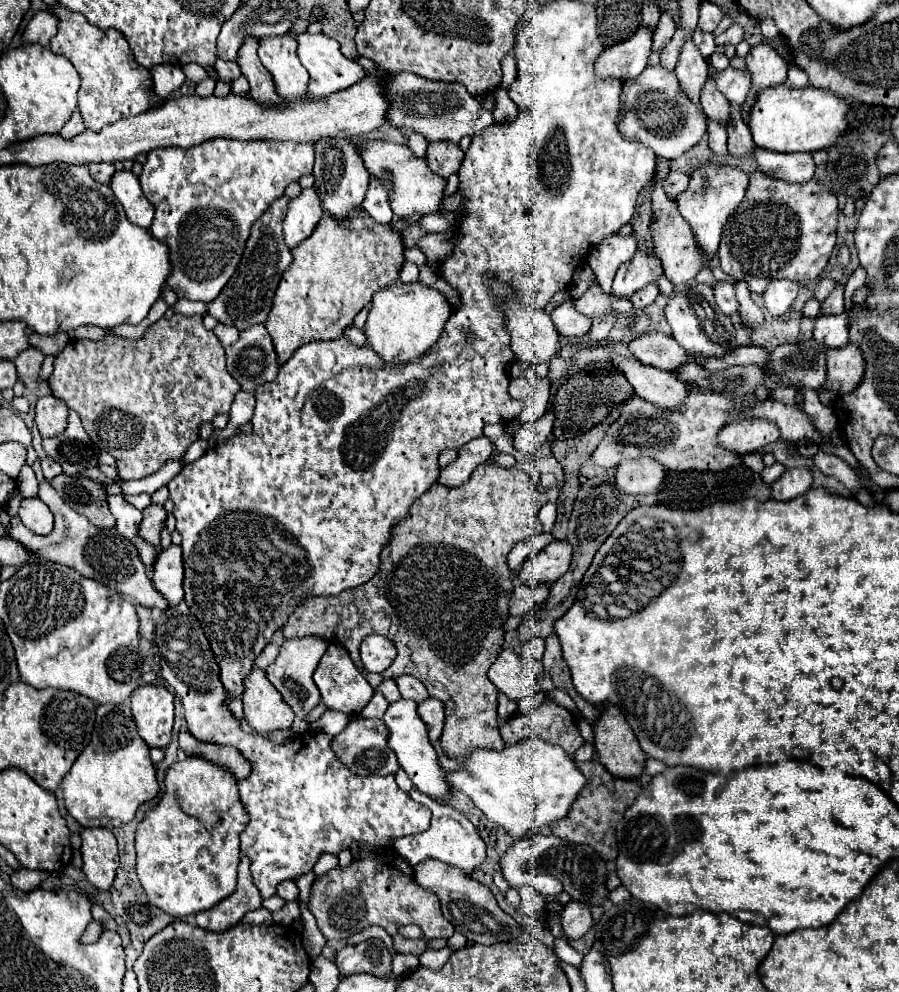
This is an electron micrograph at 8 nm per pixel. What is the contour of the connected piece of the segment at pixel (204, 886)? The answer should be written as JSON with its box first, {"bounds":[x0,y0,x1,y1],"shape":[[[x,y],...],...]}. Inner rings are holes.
{"bounds":[136,756,248,918],"shape":[[[188,756],[184,762],[176,762],[166,772],[166,792],[160,802],[146,812],[136,830],[136,872],[142,888],[148,894],[148,902],[158,906],[176,918],[188,918],[196,912],[208,910],[236,890],[236,868],[240,862],[240,832],[248,824],[248,814],[240,804],[236,778],[198,756]],[[178,790],[186,790],[186,802],[194,802],[194,816],[186,814],[180,806]]]}

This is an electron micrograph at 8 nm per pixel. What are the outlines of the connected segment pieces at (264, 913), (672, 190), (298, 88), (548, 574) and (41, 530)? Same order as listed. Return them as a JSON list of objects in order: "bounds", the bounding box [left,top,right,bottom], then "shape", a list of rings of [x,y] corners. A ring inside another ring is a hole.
[{"bounds":[242,908,274,926],"shape":[[[260,908],[260,910],[248,912],[242,922],[246,922],[246,924],[264,924],[264,926],[270,926],[270,924],[274,924],[274,918],[272,918],[272,914],[270,914],[266,908]]]},{"bounds":[664,170,688,198],"shape":[[[670,170],[670,176],[664,178],[664,190],[670,198],[678,196],[680,190],[684,190],[688,186],[688,176],[682,170]]]},{"bounds":[258,34,308,100],"shape":[[[290,34],[264,36],[258,46],[260,62],[274,76],[276,90],[288,100],[300,98],[308,86],[308,72],[302,68],[296,48],[298,42]]]},{"bounds":[518,540,572,586],"shape":[[[552,540],[544,550],[530,556],[522,570],[518,572],[518,580],[526,586],[544,586],[556,582],[568,570],[572,560],[572,546],[568,542]]]},{"bounds":[20,498,54,536],"shape":[[[22,498],[20,504],[20,522],[38,536],[46,536],[54,528],[54,516],[48,506],[36,498]]]}]

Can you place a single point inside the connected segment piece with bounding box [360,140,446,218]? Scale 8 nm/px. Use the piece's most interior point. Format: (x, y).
(417, 190)

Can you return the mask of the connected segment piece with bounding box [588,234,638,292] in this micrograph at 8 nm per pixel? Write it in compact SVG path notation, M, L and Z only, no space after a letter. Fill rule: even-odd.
M610 234L600 244L596 244L594 250L590 250L588 264L594 270L604 292L610 292L612 276L616 274L616 268L620 268L620 264L624 264L624 260L630 260L634 256L636 248L638 248L638 244L632 234L630 236Z

